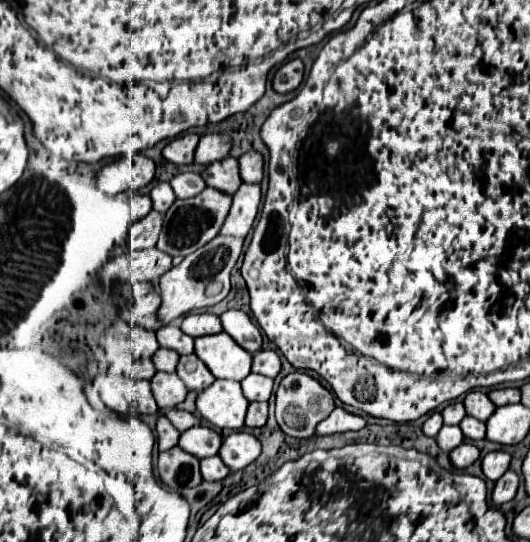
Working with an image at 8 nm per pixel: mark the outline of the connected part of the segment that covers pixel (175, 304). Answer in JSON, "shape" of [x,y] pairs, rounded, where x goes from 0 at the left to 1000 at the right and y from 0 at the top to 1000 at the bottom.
{"shape":[[[409,434],[391,452],[383,452],[368,467],[353,470],[338,489],[323,493],[311,507],[304,507],[304,515],[300,515],[304,563],[296,570],[296,589],[304,589],[308,600],[319,600],[323,592],[330,592],[368,570],[387,570],[387,566],[398,566],[398,563],[413,559],[417,552],[425,552],[436,533],[432,507],[455,470],[455,459],[458,459],[458,441]]]}

